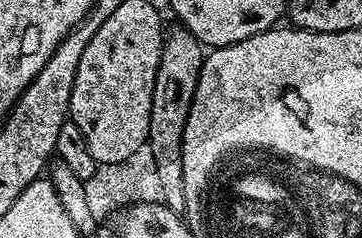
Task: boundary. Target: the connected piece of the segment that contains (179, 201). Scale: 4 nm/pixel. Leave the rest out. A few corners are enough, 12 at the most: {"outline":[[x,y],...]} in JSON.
{"outline":[[177,30],[162,44],[148,142],[166,207],[187,195],[182,142],[204,47]]}

